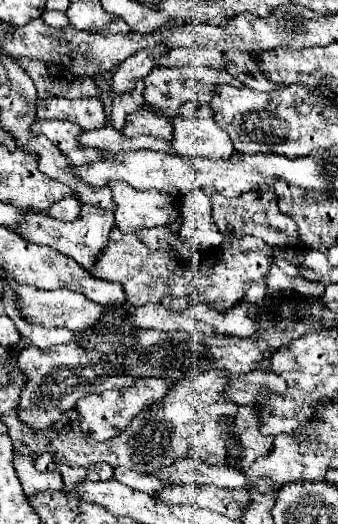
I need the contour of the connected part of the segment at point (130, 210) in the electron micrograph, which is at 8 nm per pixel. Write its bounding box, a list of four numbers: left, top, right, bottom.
[107,182,180,232]

